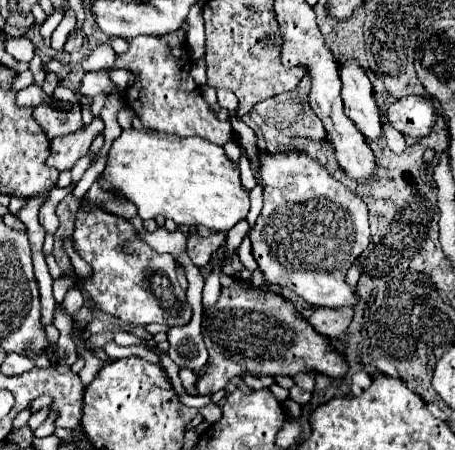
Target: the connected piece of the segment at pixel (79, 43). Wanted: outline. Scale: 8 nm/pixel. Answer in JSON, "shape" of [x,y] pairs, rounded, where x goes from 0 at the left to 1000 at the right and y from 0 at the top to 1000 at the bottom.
{"shape":[[[160,69],[160,73],[152,78],[147,96],[143,96],[143,113],[147,113],[147,118],[165,118],[165,113],[178,113],[178,109],[182,109],[182,78],[169,73],[169,69]]]}

